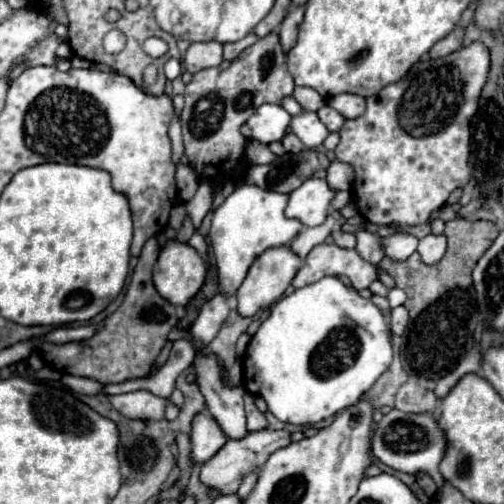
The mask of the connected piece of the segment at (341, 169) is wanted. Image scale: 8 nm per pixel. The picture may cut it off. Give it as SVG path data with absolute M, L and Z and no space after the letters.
M334 160L330 164L330 170L326 174L326 182L330 184L330 188L334 192L340 192L340 190L350 190L352 186L352 180L354 180L354 172L348 164L342 164L338 160Z

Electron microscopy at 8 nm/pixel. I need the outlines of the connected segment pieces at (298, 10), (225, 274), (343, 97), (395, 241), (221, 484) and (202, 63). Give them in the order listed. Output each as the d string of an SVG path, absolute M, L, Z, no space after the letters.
M292 6L290 12L288 12L288 16L284 18L284 22L280 26L280 42L282 42L284 52L288 52L294 46L294 42L296 42L298 26L302 22L302 12L304 10L306 10L304 6Z
M242 184L224 200L220 208L214 210L210 238L212 238L212 250L216 256L218 276L226 282L222 284L224 296L236 296L250 264L266 248L290 244L292 238L302 230L302 224L298 220L290 220L284 216L286 202L288 202L286 194L268 192L258 186Z
M338 94L328 100L328 106L338 110L344 118L358 118L364 114L366 102L362 96L356 96L356 94Z
M398 232L398 234L392 234L388 238L382 238L382 244L384 244L386 256L390 256L392 260L406 260L410 254L416 252L418 238L412 234Z
M258 430L258 432L248 432L242 440L228 440L222 450L212 456L200 470L200 482L206 488L214 488L220 494L234 494L244 478L244 474L248 474L254 468L264 466L264 462L268 460L268 456L284 446L290 444L290 434L286 430Z
M194 42L184 54L184 66L188 72L200 72L210 66L220 66L224 56L224 46L220 42Z

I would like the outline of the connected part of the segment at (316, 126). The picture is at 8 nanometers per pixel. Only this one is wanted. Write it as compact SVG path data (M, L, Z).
M302 112L300 116L294 116L290 128L306 148L318 148L328 136L328 128L320 122L316 112Z

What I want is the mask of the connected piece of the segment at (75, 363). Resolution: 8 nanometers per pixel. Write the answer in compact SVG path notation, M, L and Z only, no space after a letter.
M150 238L140 254L134 268L132 282L128 286L122 306L104 320L104 328L84 342L68 342L64 346L54 346L44 342L44 360L56 368L74 376L86 376L98 380L100 384L118 384L132 378L144 378L152 372L154 360L168 342L170 330L178 324L178 310L168 300L164 300L152 284L152 268L158 260L160 246L156 238Z

